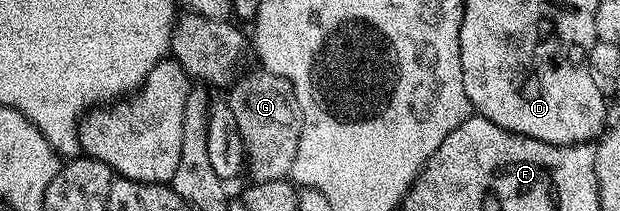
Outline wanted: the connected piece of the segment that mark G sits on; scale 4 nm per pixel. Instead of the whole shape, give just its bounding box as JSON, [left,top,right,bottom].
[228,71,300,183]

